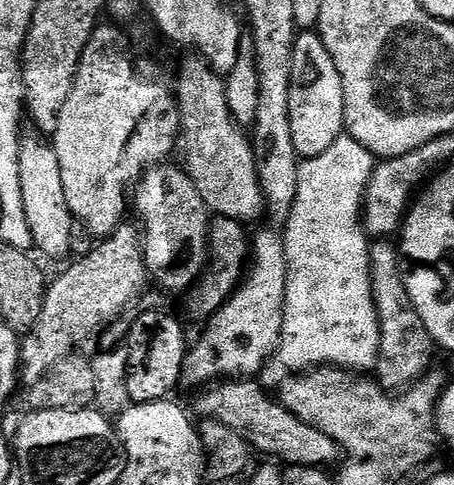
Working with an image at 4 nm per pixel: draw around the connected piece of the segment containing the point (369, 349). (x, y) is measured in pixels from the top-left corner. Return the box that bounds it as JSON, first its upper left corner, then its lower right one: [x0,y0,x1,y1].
[276,133,380,373]

